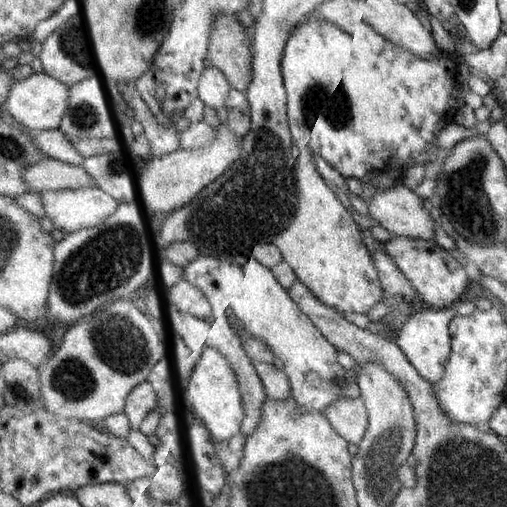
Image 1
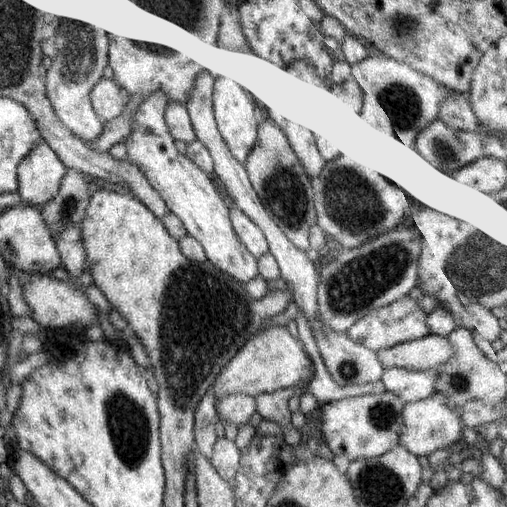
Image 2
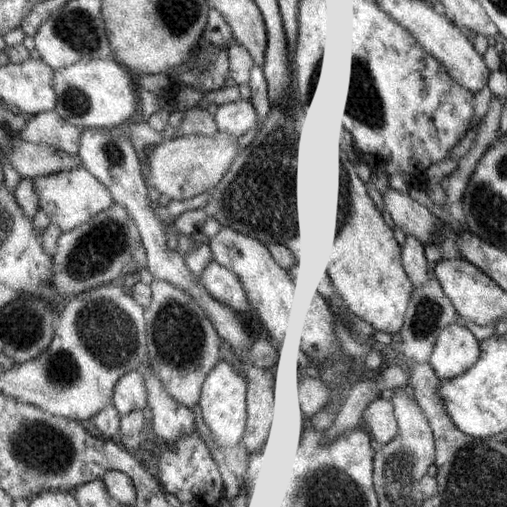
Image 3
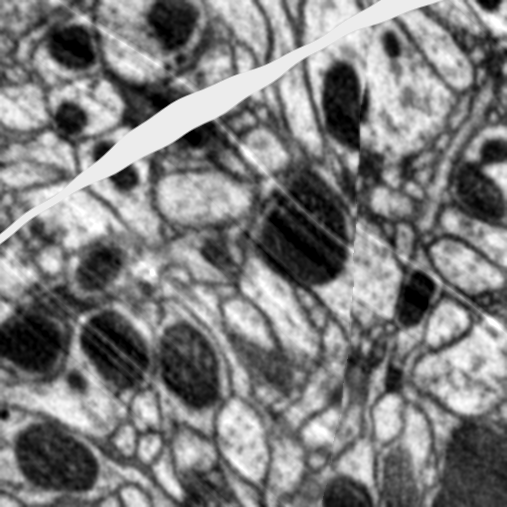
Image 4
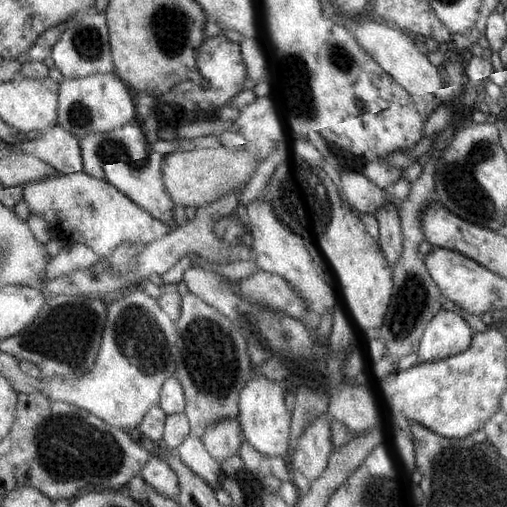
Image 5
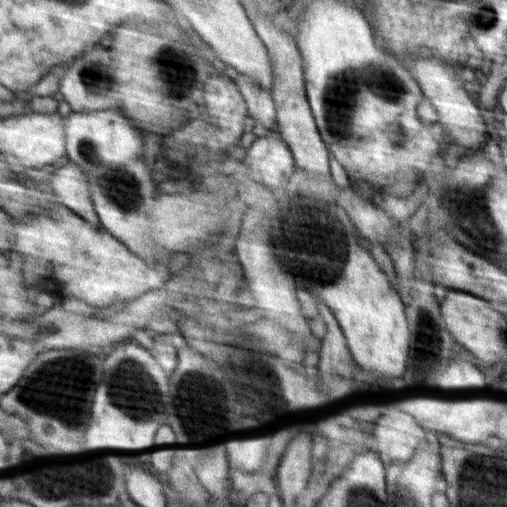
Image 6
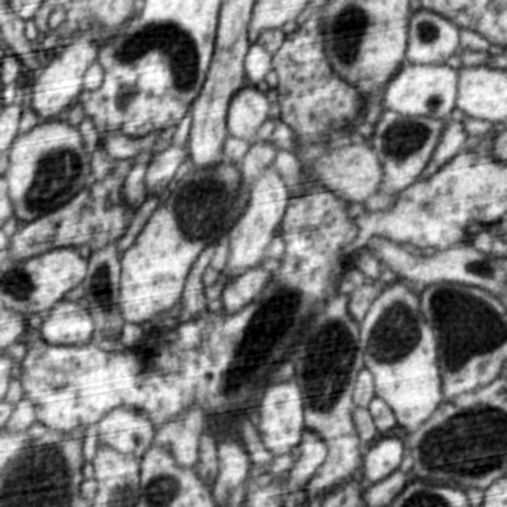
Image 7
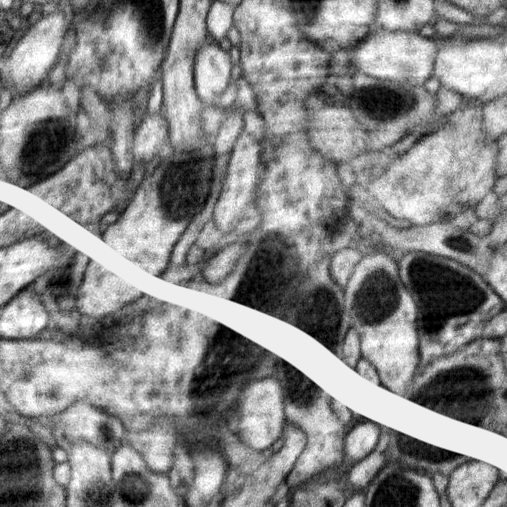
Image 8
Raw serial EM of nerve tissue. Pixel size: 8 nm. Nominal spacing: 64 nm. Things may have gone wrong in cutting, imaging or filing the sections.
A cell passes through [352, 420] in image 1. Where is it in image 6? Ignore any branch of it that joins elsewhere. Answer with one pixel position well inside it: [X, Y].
[397, 435]

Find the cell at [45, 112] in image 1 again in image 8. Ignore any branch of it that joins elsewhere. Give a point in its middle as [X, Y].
[481, 69]

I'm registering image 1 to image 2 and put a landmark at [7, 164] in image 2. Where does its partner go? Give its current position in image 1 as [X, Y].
[461, 349]

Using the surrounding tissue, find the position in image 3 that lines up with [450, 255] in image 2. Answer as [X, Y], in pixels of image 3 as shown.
[9, 242]

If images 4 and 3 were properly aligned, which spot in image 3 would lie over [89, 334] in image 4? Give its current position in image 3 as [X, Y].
[79, 317]

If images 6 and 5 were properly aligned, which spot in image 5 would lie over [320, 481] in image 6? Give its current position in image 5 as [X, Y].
[337, 470]

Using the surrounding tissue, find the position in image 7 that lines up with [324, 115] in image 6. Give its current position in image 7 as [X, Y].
[194, 73]

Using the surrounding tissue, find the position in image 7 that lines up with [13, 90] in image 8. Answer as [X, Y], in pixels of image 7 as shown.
[33, 121]

